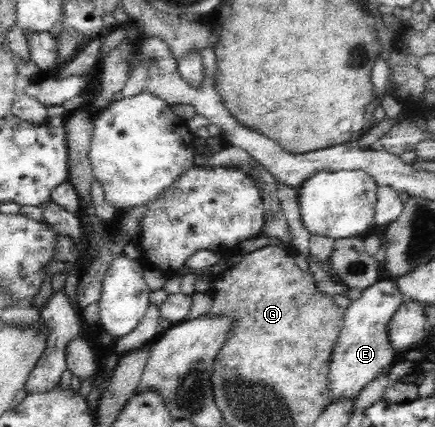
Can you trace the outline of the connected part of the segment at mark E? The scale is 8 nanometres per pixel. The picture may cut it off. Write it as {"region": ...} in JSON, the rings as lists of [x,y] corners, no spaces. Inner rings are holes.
{"region":[[[381,277],[377,283],[373,283],[373,285],[364,289],[361,297],[348,305],[345,312],[345,323],[337,338],[330,361],[329,400],[326,401],[326,405],[329,405],[331,402],[340,401],[341,398],[356,399],[359,392],[363,391],[383,369],[391,367],[397,361],[397,353],[393,351],[391,340],[389,340],[388,328],[393,314],[399,309],[399,305],[406,300],[407,297],[399,290],[395,280],[390,277]]]}

